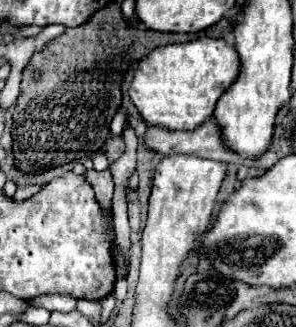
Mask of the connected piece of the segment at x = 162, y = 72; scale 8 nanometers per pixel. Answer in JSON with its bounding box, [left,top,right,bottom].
[128,38,240,130]

